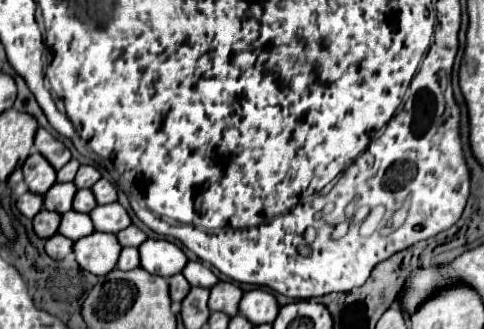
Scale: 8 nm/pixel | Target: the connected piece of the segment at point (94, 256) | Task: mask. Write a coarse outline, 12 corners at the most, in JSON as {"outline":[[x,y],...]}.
{"outline":[[93,232],[75,242],[79,266],[105,276],[123,246],[115,234]]}

